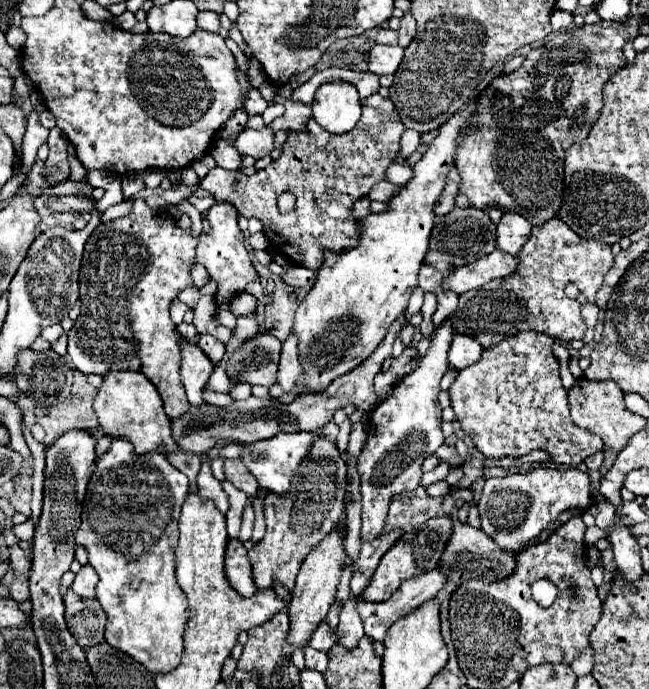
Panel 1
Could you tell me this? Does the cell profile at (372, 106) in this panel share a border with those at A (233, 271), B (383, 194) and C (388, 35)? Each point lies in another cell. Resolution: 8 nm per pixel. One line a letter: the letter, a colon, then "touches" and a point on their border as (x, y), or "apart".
A: touches (230, 204)
B: touches (374, 184)
C: apart

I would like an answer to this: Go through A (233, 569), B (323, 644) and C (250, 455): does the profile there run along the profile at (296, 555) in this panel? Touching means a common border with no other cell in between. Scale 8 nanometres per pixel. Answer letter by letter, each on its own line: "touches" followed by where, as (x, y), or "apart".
A: touches (251, 571)
B: apart
C: touches (302, 462)

